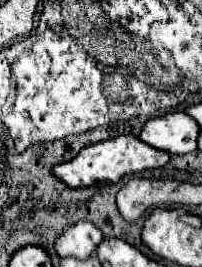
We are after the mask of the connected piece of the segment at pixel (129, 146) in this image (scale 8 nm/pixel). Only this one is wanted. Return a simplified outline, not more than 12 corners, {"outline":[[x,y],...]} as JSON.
{"outline":[[134,135],[86,145],[52,175],[72,189],[166,165]]}

